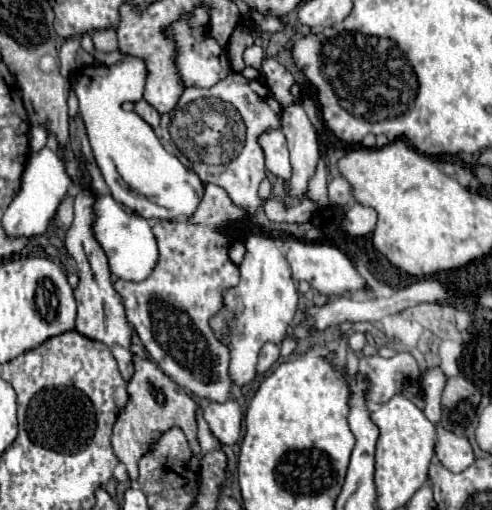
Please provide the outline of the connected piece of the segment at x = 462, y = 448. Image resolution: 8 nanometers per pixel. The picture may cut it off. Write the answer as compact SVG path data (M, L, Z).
M438 428L436 456L452 472L462 472L474 462L474 450L470 442L462 436L446 432L444 428Z

